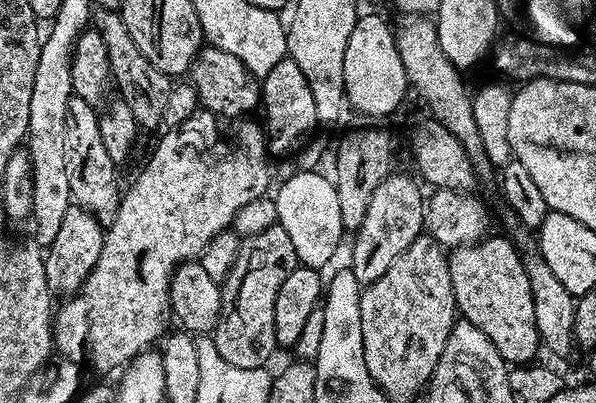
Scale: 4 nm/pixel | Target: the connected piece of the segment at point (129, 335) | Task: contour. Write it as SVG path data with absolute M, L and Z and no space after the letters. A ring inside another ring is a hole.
M197 109L182 127L167 132L158 141L153 156L146 161L137 180L130 185L129 191L127 187L122 194L119 209L107 225L103 253L99 253L95 269L91 269L81 290L66 298L62 307L60 304L56 308L53 346L64 358L81 363L86 355L95 370L116 372L128 365L136 355L150 350L171 327L169 286L173 272L181 264L201 256L209 242L232 224L243 205L266 198L270 162L266 140L257 139L250 147L232 147L221 140L217 123L218 116L213 112Z

